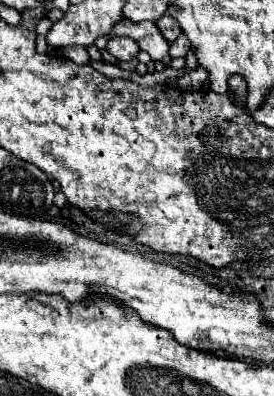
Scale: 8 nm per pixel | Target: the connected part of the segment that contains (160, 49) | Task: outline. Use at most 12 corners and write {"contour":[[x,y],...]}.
{"contour":[[124,17],[112,37],[124,35],[138,43],[152,61],[168,57],[168,41],[152,21],[132,23]]}

